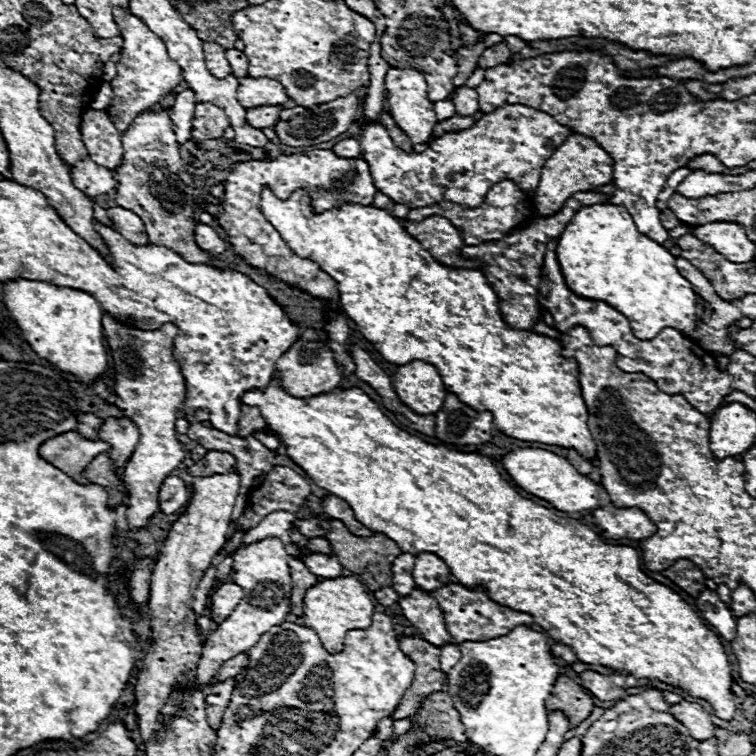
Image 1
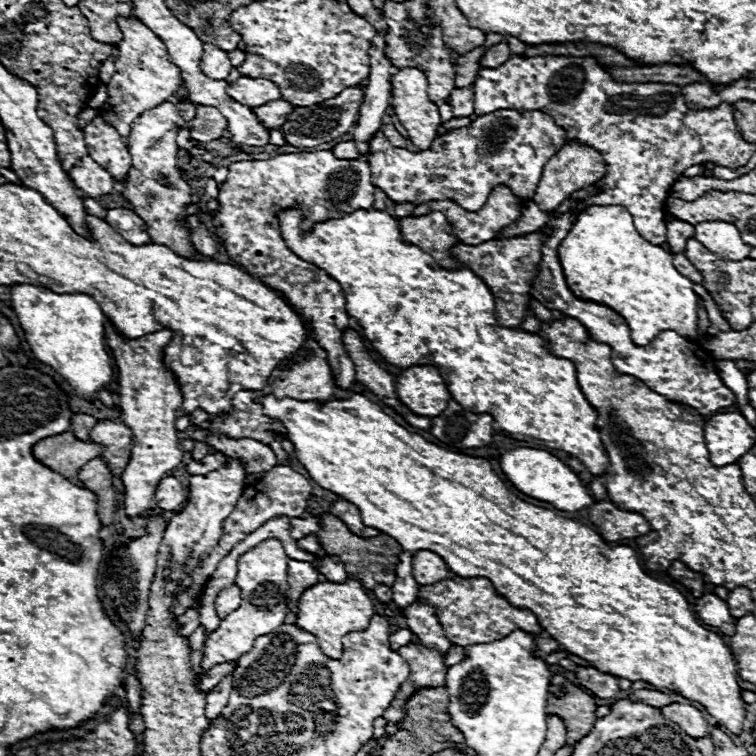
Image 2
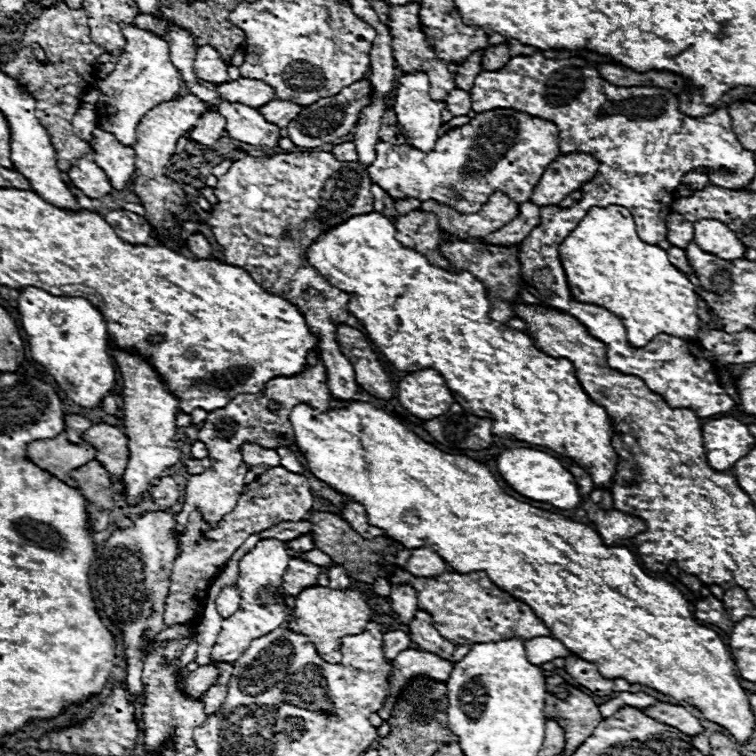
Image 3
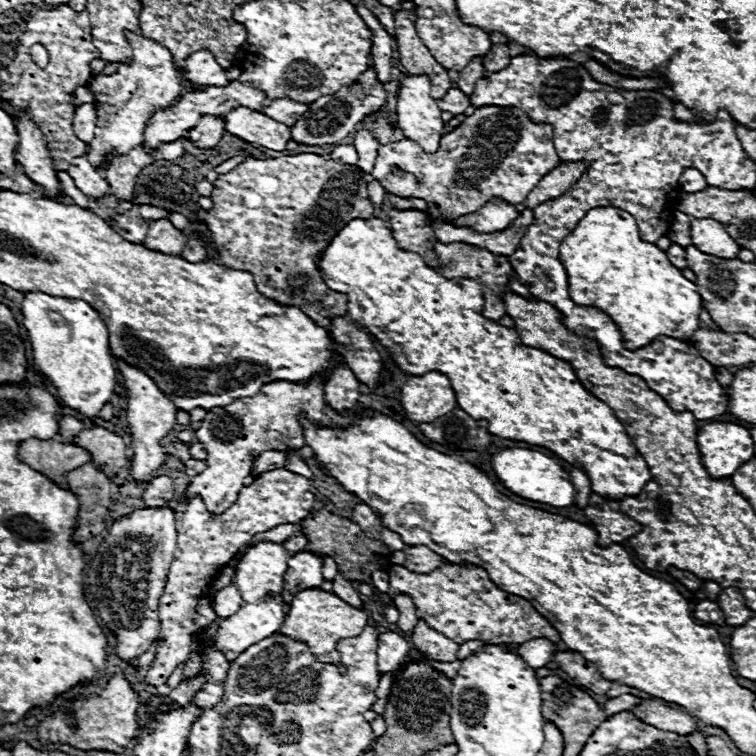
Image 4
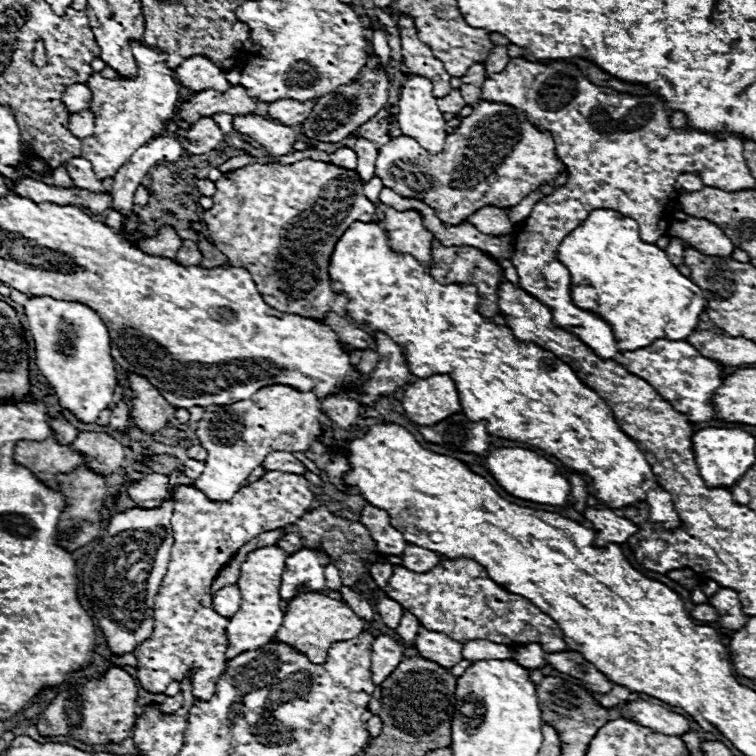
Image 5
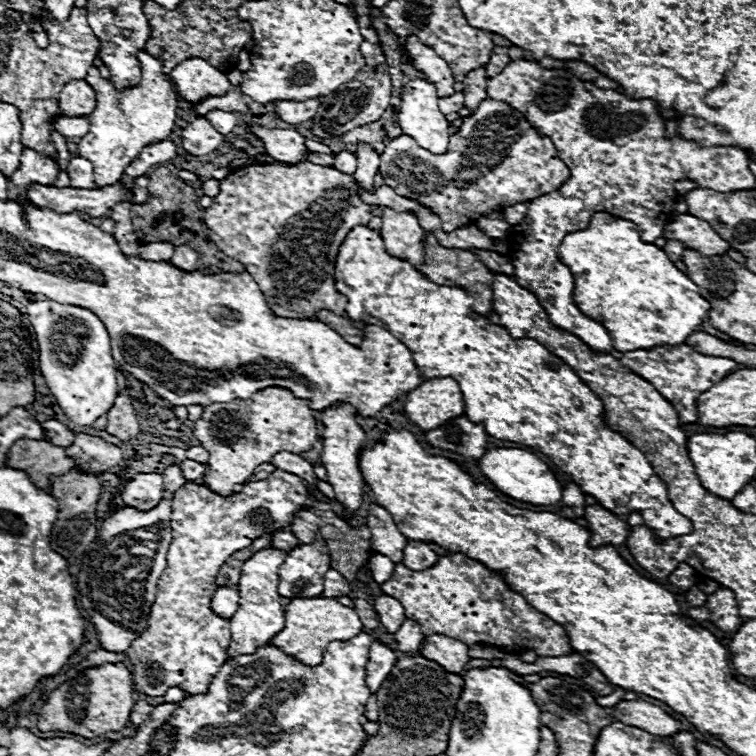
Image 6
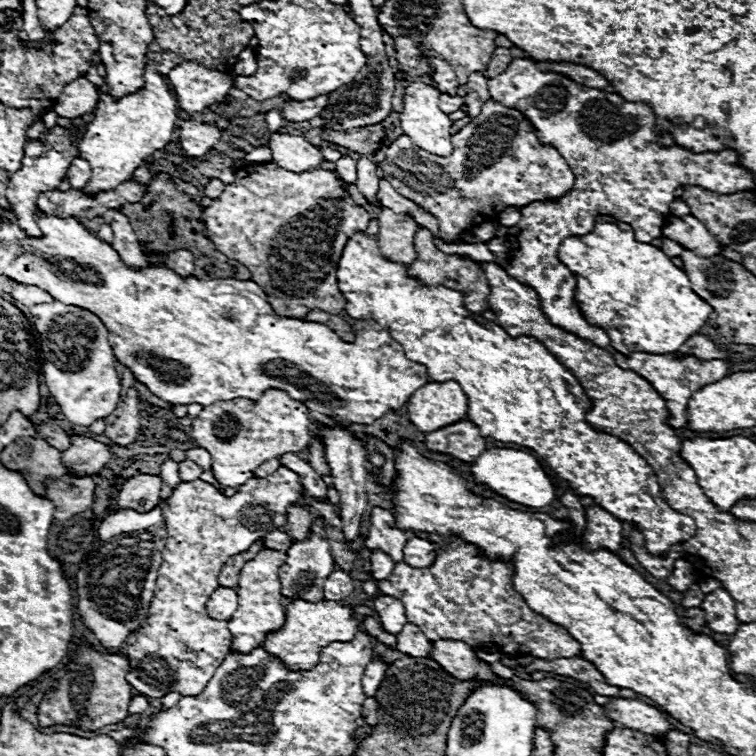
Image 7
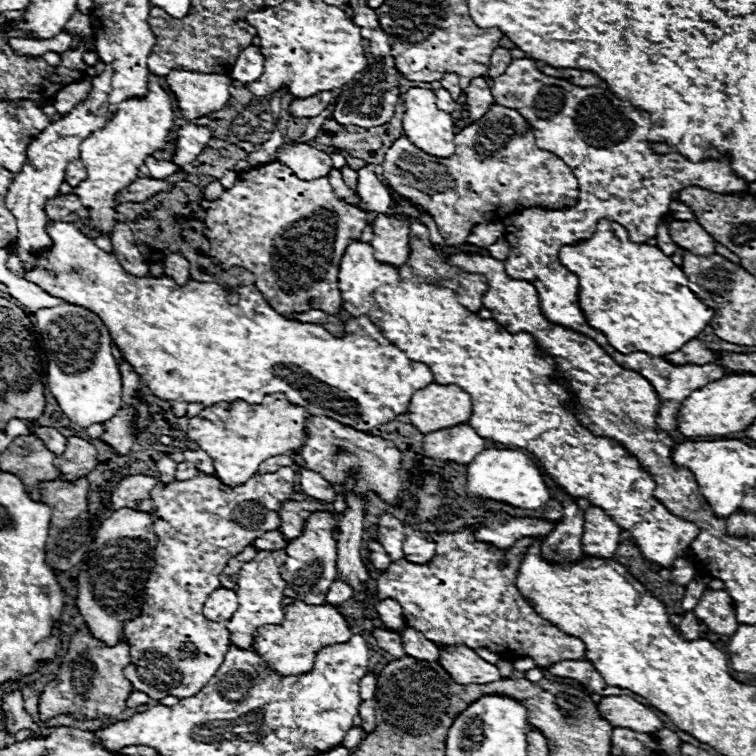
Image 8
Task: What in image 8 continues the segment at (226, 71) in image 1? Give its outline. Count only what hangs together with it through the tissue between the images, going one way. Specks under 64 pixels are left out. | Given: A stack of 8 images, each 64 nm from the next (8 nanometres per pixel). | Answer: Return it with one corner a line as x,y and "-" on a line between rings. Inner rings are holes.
174,70
166,76
166,82
186,120
216,112
230,100
228,88
232,86
232,78
224,74

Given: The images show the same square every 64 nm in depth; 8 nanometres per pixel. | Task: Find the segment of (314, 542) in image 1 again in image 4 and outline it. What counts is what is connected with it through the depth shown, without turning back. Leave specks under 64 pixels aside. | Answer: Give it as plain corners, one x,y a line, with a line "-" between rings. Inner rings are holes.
298,534
298,536
292,536
292,538
288,538
288,540
284,542
284,548
286,548
288,552
296,554
296,552
304,552
306,544
308,544
308,538
306,538
304,534

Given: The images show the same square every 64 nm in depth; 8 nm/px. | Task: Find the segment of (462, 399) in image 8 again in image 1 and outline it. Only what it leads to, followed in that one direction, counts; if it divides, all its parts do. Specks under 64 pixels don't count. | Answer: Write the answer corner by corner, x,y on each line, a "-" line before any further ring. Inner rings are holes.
422,360
398,366
394,374
394,388
398,398
416,414
436,414
448,394
438,370

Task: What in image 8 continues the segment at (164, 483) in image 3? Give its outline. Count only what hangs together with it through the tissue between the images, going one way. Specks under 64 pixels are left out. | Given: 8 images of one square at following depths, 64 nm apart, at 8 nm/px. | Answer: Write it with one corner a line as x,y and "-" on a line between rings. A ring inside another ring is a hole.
126,476
116,490
112,492
112,510
118,508
132,508
138,512
150,512
152,510
152,498
150,492
156,488
160,480
154,476

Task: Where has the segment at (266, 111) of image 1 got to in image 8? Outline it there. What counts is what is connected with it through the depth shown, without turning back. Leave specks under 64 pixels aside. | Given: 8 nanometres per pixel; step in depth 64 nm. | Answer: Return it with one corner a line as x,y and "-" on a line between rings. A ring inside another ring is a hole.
318,92
316,96
310,96
306,100
294,100
288,108
288,112
294,116
294,118
312,118
312,116
318,116
322,110
328,108
328,104
332,102
334,98
334,92

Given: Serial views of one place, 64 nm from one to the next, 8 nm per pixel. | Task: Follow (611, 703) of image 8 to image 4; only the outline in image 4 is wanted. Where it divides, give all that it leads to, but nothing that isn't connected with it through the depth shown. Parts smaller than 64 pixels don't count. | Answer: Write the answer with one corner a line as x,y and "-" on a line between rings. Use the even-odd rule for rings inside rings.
640,704
634,706
632,712
636,716
640,716
644,722
660,728
660,730
668,730
668,732
680,732
680,734
692,734
696,732
696,720
686,714
684,710
676,710
676,708
668,708
664,704

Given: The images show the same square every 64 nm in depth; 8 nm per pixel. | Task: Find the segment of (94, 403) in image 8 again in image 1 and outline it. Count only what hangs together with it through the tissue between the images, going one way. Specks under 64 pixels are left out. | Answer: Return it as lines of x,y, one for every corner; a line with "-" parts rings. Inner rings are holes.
26,278
4,282
2,294
4,306
18,324
22,338
38,356
56,364
58,370
74,374
86,384
104,374
108,368
108,354
102,344
102,306
92,294

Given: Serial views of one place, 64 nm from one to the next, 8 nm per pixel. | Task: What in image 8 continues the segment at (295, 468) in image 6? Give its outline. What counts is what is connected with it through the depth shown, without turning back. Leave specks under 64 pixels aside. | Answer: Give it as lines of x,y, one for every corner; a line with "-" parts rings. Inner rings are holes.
298,468
298,472
302,474
302,492
306,496
312,496
312,498
322,500
322,502
334,500
334,488
330,482
326,482
316,472
310,472
308,468

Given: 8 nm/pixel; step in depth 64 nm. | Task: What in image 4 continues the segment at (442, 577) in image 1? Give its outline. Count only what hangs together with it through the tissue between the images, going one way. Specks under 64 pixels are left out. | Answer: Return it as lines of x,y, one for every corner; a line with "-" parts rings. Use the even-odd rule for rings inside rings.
408,546
404,550
406,554
406,562
404,566
410,570
410,572
416,572
416,574
430,574
434,572
436,568
442,566
442,562
446,562
442,556
438,556
436,552
430,552
430,548
418,548
418,546

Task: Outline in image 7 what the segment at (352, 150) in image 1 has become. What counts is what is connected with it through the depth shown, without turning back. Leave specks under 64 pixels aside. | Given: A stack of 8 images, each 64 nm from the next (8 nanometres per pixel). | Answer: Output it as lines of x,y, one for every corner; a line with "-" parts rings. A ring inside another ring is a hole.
342,156
338,162
336,162
336,172
350,184
354,184
356,180
356,162
350,158
350,156

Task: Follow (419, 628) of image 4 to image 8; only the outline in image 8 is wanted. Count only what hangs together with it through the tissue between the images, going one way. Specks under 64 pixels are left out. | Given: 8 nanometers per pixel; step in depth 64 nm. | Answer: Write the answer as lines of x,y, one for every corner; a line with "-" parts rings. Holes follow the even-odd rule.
438,644
440,664
460,684
488,684
500,680
500,672
494,664
482,660
474,650
466,646

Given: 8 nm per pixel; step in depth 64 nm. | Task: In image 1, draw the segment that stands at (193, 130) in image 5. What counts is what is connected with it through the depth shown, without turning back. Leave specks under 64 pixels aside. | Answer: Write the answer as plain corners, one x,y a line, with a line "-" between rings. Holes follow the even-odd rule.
202,102
196,104
192,128
208,136
206,140
220,138
228,126
230,118
226,116
226,112
222,112
222,108
218,108
216,104
202,104

